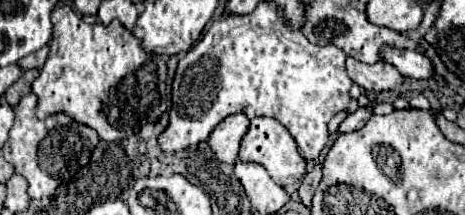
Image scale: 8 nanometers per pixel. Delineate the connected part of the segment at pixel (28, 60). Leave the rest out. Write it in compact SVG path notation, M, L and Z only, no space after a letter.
M44 46L44 48L36 50L34 54L28 54L26 58L22 58L22 60L18 62L18 66L20 66L22 70L42 68L42 66L44 66L44 62L46 62L46 58L48 58L48 52L50 52L50 48L48 48L48 46Z

